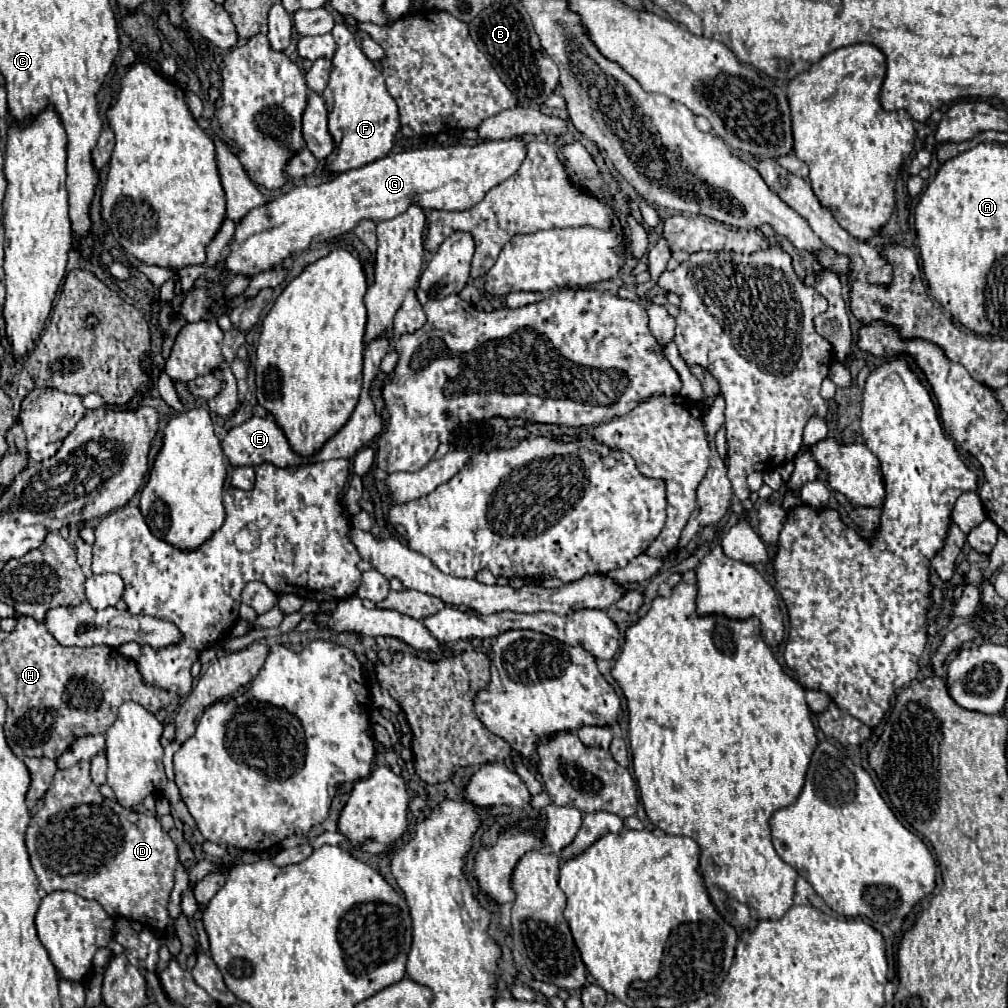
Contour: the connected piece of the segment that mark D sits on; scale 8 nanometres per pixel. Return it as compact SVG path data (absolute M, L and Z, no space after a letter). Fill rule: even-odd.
M77 761L73 767L55 773L53 783L43 797L43 807L33 815L27 827L25 841L31 867L47 893L73 891L83 899L99 901L109 915L123 915L143 925L151 925L151 931L165 937L173 935L175 921L167 913L167 901L173 889L173 873L179 861L177 847L161 829L157 817L129 811L115 799L103 797L99 787L91 783L89 761Z

